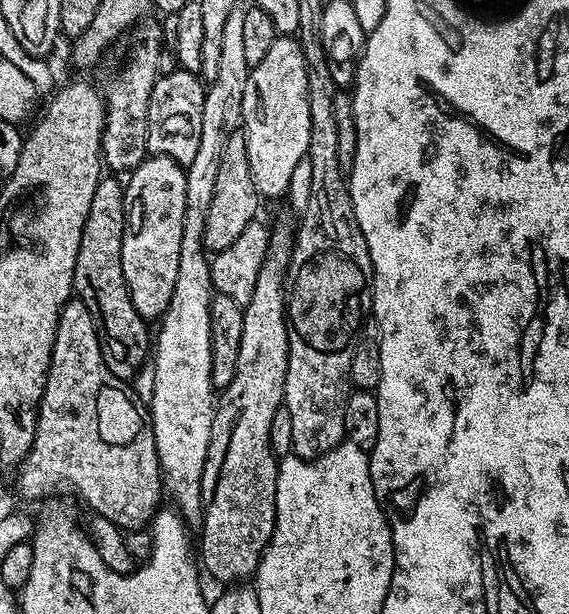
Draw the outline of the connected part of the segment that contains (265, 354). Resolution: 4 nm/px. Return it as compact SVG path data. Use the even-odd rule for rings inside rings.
M285 220L272 225L269 253L263 258L263 266L259 266L255 294L251 294L251 302L243 306L239 366L235 378L231 378L216 401L211 422L211 442L207 446L207 462L201 479L203 510L199 560L221 586L248 581L256 573L261 555L273 536L279 460L273 455L269 435L271 418L275 418L275 410L282 408L285 399L289 357L287 277L291 272L294 243L294 225Z

